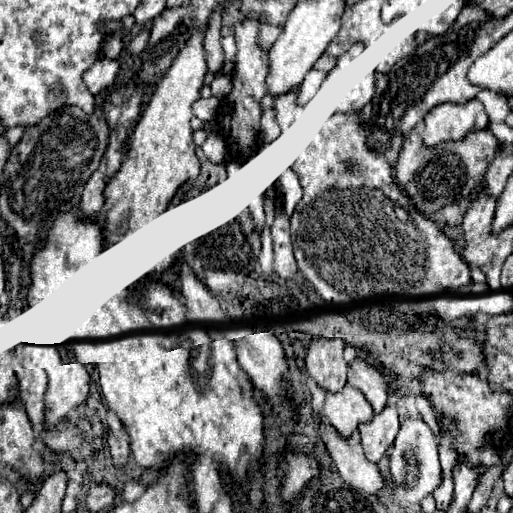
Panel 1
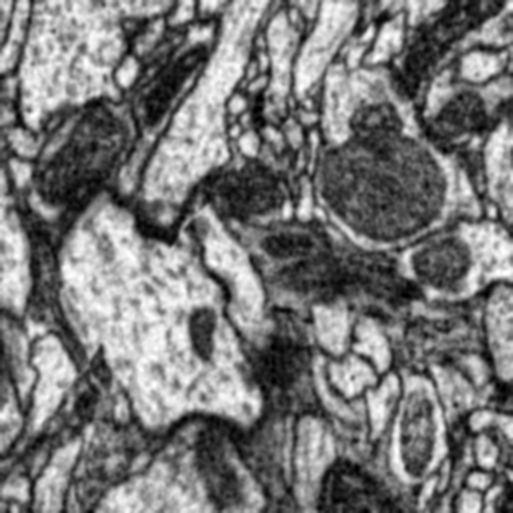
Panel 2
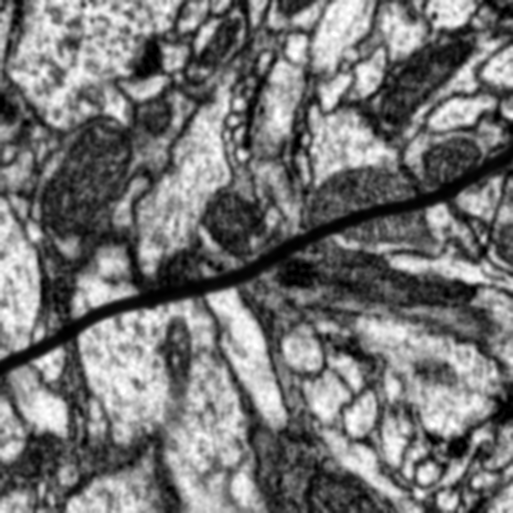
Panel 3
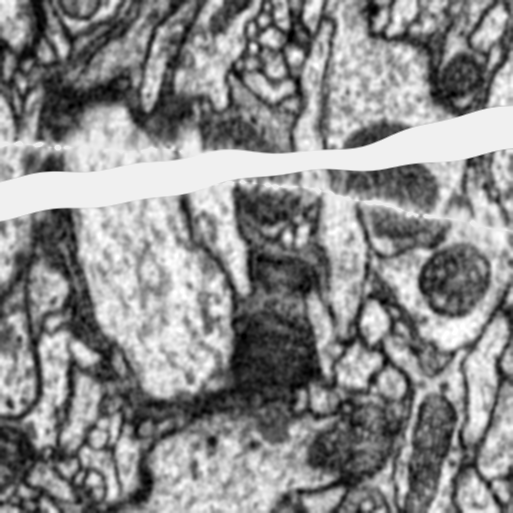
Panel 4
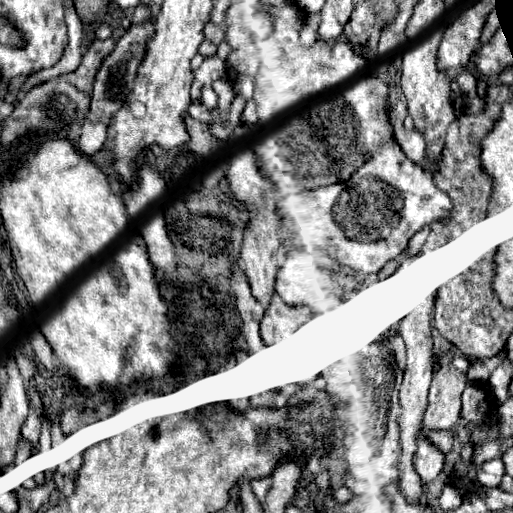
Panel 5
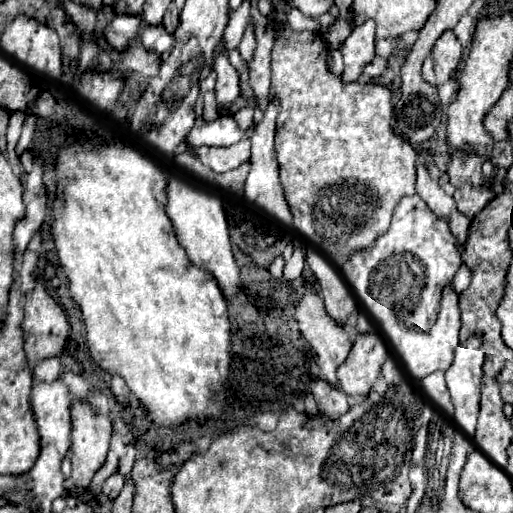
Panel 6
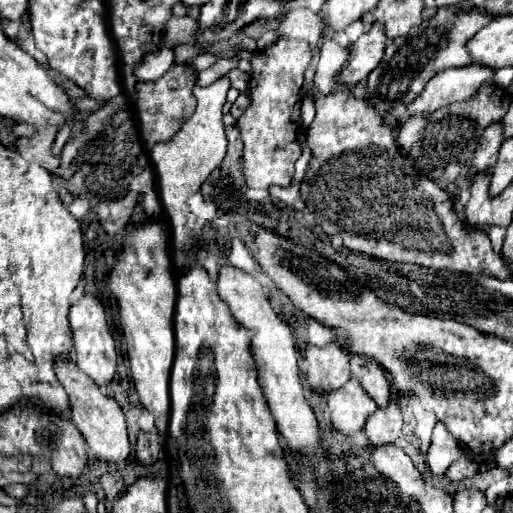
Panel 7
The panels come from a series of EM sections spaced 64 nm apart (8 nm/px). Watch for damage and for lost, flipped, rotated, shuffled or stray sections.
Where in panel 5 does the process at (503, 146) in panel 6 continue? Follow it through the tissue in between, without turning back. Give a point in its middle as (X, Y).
(467, 82)

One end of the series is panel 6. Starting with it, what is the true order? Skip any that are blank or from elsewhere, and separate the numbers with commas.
6, 4, 5, 2, 1, 3, 7

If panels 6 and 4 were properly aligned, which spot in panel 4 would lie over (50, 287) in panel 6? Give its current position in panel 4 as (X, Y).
(53, 250)

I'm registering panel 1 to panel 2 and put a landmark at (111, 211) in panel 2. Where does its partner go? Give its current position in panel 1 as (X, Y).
(78, 218)

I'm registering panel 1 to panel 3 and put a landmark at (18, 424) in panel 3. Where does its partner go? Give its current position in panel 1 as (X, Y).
(43, 451)

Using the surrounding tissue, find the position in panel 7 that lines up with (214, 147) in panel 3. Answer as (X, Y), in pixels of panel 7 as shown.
(210, 119)

